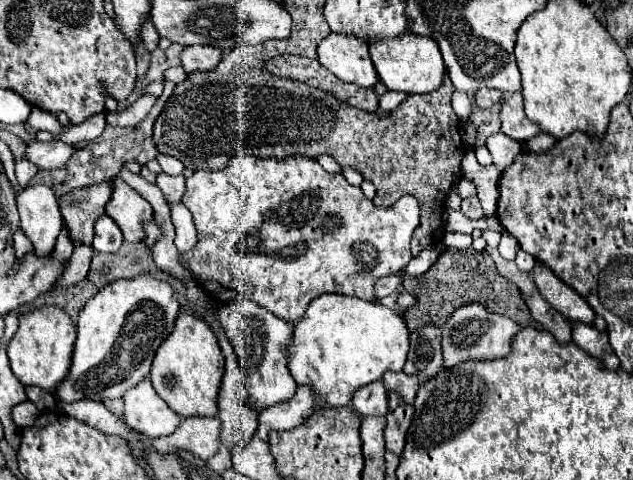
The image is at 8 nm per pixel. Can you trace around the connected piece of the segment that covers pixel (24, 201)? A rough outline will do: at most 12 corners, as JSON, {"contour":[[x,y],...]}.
{"contour":[[49,186],[17,194],[21,230],[39,258],[63,226]]}

